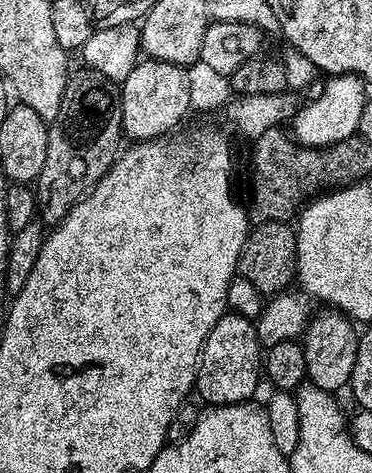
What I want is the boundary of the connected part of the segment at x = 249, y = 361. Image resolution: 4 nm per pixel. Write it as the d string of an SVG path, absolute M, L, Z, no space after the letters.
M229 311L223 313L221 319L212 327L208 339L202 345L202 355L198 358L196 370L196 393L206 400L207 406L211 405L239 405L242 401L250 401L253 393L258 389L258 377L263 376L263 346L258 346L260 336L255 322L248 317Z

